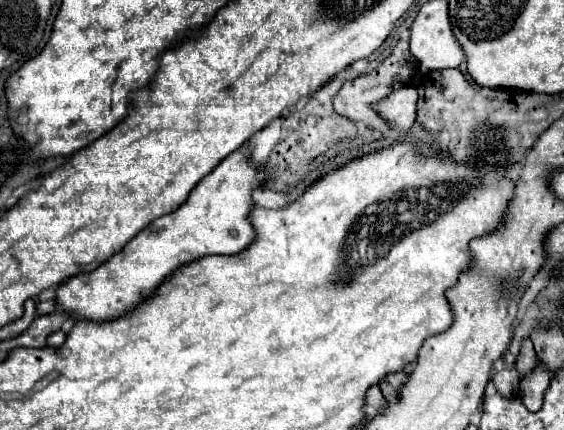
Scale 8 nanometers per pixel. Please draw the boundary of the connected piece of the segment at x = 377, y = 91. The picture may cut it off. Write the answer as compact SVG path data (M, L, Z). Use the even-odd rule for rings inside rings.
M399 39L399 43L395 45L393 53L387 59L383 59L371 73L359 75L359 77L343 83L343 87L339 89L339 93L333 99L333 107L335 107L335 111L339 115L343 115L349 121L367 123L367 127L381 131L381 117L371 109L371 105L381 101L381 99L385 99L391 91L395 91L399 87L405 87L405 85L411 85L417 69L419 69L417 67L417 59L413 59L413 55L409 51L409 41L407 39L405 41Z

